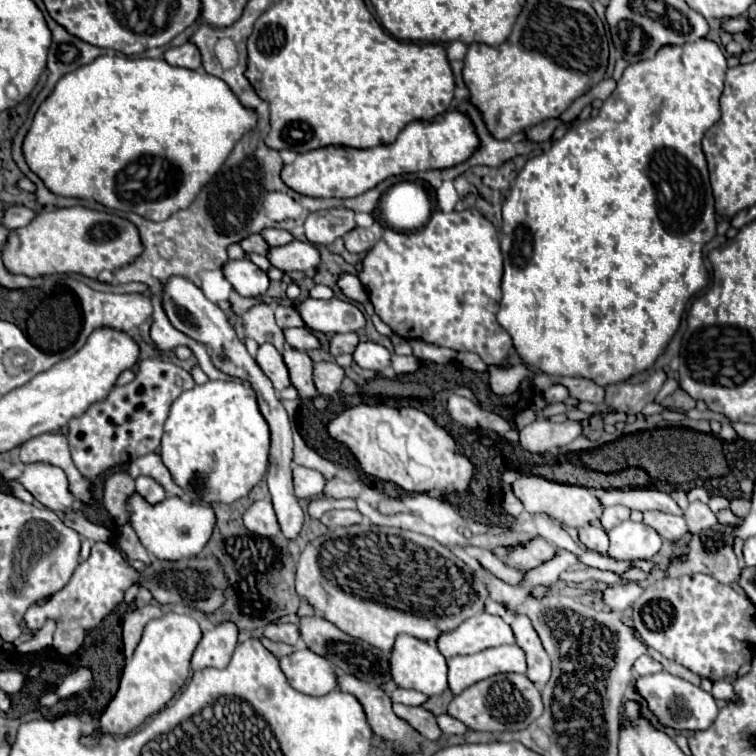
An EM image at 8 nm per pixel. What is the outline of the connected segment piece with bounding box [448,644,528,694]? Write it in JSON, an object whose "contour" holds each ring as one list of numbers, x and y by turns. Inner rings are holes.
{"contour":[[520,646,488,648,470,656,452,656,448,660,448,682,454,694,460,694,468,686,504,672,526,674,526,654]]}

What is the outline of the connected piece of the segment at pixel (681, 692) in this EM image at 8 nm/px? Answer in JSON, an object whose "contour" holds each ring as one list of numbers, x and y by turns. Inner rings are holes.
{"contour":[[658,672,650,676,642,676,636,682,638,692,646,698,650,710,658,716,658,720,664,726,672,726,674,730,706,730,714,718,718,716,718,706,716,700,712,698,710,692,702,690,700,686,694,686,678,676,672,676,670,672]]}

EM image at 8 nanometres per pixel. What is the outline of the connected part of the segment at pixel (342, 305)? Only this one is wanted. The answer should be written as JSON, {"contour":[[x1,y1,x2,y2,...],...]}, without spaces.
{"contour":[[306,298,298,304,298,310,306,326,314,332,358,332,364,328,364,314,356,304,332,298,332,300,314,300]]}

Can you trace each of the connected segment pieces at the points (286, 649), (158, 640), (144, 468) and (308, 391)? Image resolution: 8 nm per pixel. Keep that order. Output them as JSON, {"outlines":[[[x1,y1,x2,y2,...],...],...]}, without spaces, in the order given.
{"outlines":[[[262,638,260,642,262,642,276,658,282,658,282,656,286,656,286,654,290,654,290,652,296,650,296,648,290,646,290,644,284,644,284,642,272,642,272,640,268,640,268,638]],[[168,612,162,618,148,622,132,660,128,660,122,670,118,694,112,698,112,702,98,720,100,730,126,736,134,732,140,724,144,724,146,718,160,712,162,706,166,706,188,680,190,658,200,638,202,630,198,622,186,614,172,616,172,612]],[[156,452,146,454,146,456,138,458,138,460,132,460,132,462,130,462,130,474,132,474,134,478,140,476,140,474,150,476,150,478,154,478,154,480,166,490,166,494,170,494,170,496,180,496,180,498,184,496,184,490,180,490,180,486,176,486,176,482,172,480,170,470,162,464,160,454,156,454]],[[288,344,284,346,282,356,290,370,292,386,298,388,302,398,312,398,316,394,316,386,314,386,314,378,312,378,314,362,310,360,310,356,306,352,300,352,300,350,288,346]]]}

